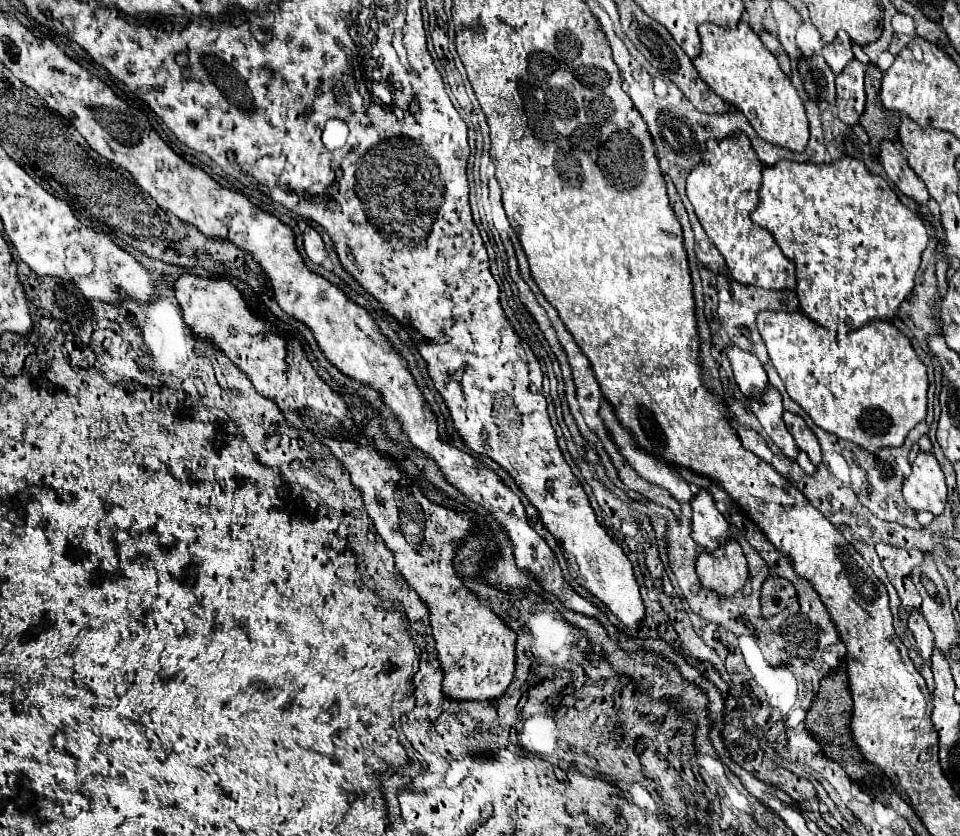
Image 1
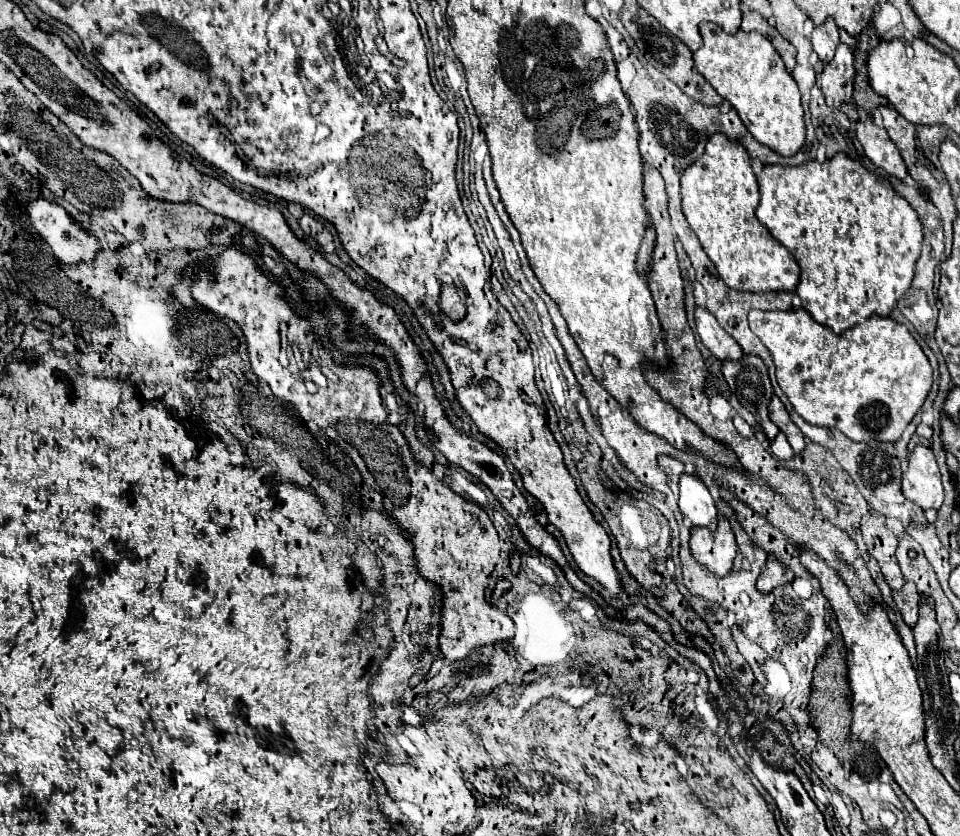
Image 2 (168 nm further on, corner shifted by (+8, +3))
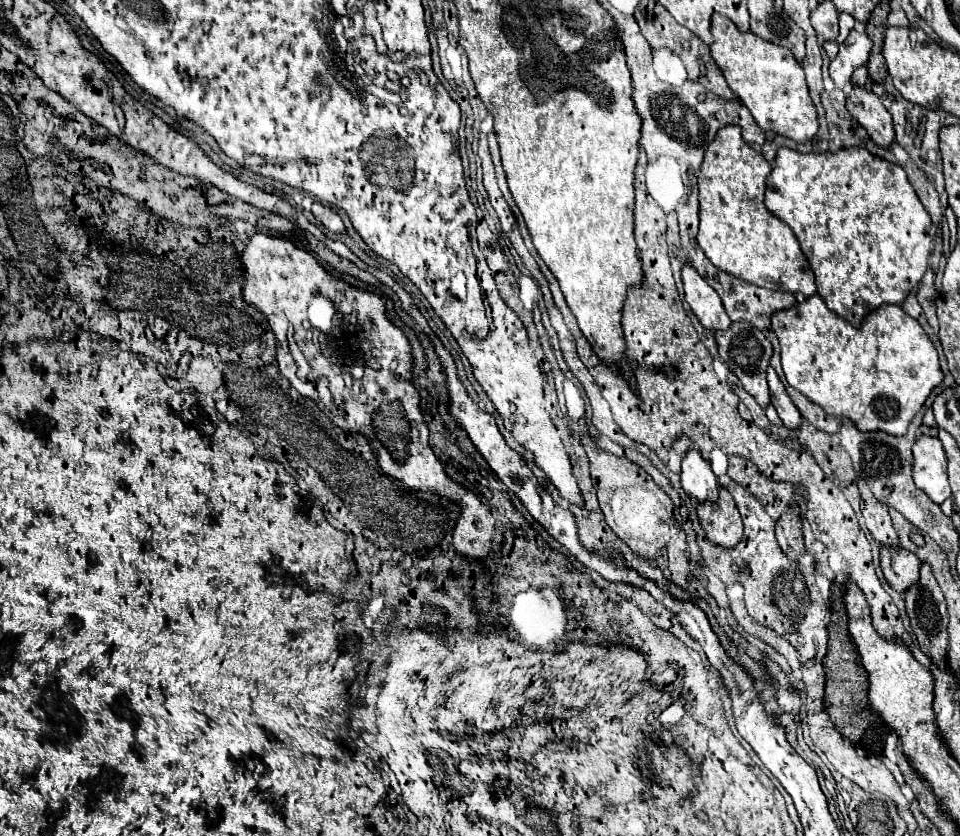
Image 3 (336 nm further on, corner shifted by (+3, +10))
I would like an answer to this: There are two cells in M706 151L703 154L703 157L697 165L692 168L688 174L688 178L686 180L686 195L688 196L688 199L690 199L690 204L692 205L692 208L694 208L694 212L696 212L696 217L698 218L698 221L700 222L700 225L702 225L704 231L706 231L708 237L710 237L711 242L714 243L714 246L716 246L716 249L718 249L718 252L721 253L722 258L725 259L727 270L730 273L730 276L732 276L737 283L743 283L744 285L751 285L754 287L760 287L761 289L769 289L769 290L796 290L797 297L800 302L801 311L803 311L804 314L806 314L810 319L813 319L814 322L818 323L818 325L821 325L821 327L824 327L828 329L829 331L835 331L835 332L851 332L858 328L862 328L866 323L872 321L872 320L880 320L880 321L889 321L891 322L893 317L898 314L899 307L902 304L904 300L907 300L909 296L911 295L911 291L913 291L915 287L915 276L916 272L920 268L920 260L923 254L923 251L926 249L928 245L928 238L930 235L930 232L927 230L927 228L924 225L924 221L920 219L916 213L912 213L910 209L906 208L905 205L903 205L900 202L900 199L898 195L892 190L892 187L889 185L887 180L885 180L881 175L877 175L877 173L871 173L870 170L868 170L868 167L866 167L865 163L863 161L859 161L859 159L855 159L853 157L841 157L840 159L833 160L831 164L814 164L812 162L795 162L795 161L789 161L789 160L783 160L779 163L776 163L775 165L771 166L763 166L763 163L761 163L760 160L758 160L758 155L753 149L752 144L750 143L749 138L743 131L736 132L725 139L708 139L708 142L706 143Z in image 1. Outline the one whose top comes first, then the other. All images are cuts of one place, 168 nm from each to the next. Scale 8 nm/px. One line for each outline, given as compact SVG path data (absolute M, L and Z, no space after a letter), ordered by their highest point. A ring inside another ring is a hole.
M739 131L726 137L725 139L710 138L706 143L706 146L706 151L704 152L701 161L697 163L697 165L695 165L688 174L685 185L686 195L688 196L688 199L690 199L690 204L692 205L692 208L694 208L694 212L696 212L696 217L698 218L700 225L702 225L704 231L706 231L708 237L710 237L711 239L711 242L713 242L714 246L716 246L716 249L718 249L718 252L721 253L722 258L725 259L726 267L730 273L730 276L732 276L735 281L737 281L737 283L760 287L761 289L795 290L797 279L793 261L790 261L790 259L788 259L788 257L786 257L784 253L782 253L782 250L780 249L780 247L778 247L778 244L776 244L774 236L772 236L772 233L770 233L768 229L764 229L764 227L762 227L761 225L752 222L751 214L757 208L759 202L759 192L762 185L763 163L758 160L758 155L755 149L753 149L749 138L747 137L747 135L745 135L745 133L743 133L743 131Z
M841 157L833 160L831 164L814 164L812 162L795 162L783 160L775 165L763 166L762 185L759 192L757 208L751 214L752 222L768 229L782 253L790 261L793 261L796 271L796 293L800 302L801 311L814 322L835 332L851 332L862 328L872 320L889 321L898 314L899 307L904 300L907 300L915 287L916 272L920 268L920 260L923 251L928 245L930 232L916 213L912 213L900 202L898 195L892 190L887 180L877 173L871 173L863 161L853 157Z

